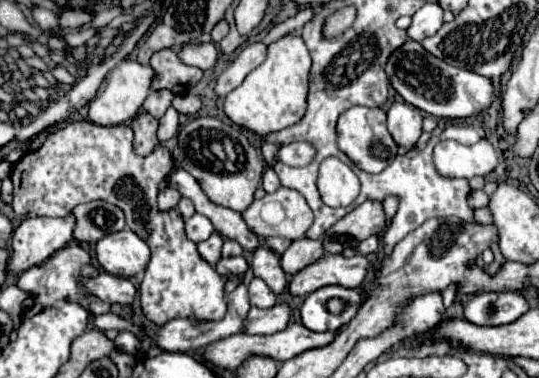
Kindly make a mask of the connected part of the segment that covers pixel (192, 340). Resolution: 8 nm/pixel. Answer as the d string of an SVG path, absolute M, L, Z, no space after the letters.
M238 284L236 290L232 294L228 294L228 312L226 312L224 320L220 320L220 322L192 322L192 320L176 318L176 320L170 320L156 330L154 342L160 350L168 350L168 352L194 352L198 348L212 344L212 342L218 342L218 340L228 338L232 334L238 334L242 330L242 322L248 314L248 306L250 306L248 290L244 284Z

